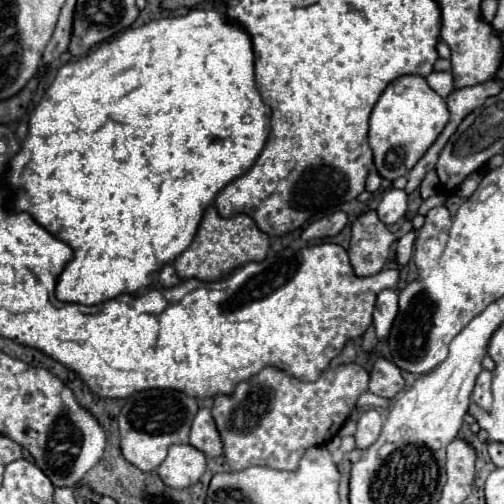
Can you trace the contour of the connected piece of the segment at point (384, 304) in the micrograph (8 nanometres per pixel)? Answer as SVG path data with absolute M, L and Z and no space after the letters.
M392 289L380 291L374 309L374 327L378 339L388 339L396 315L398 315L398 293Z

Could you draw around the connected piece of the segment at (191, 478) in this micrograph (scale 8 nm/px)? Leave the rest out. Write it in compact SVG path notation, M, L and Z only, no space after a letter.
M172 445L168 457L158 467L164 485L172 489L186 489L200 481L206 471L206 455L192 445Z

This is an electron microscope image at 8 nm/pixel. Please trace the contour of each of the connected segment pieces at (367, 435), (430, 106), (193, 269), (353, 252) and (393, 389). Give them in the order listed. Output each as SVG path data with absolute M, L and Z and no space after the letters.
M366 409L360 419L358 419L358 429L356 429L356 449L353 449L346 455L346 459L354 465L356 461L362 459L361 449L368 449L380 435L382 431L382 415L378 409Z
M404 75L392 81L380 95L374 113L370 117L368 141L374 151L374 167L382 179L394 181L408 175L418 159L428 151L428 147L442 133L448 123L446 99L432 91L424 77Z
M208 207L194 241L184 253L176 257L174 269L180 279L196 277L200 281L218 281L250 261L262 261L268 249L270 249L270 239L268 235L264 235L264 231L256 227L252 217L240 213L240 215L224 219L218 215L216 207Z
M376 211L362 213L352 223L350 237L350 263L360 277L368 277L378 273L390 253L392 243L396 241L396 233L388 231L386 225L378 219Z
M376 359L370 375L370 393L376 393L380 397L394 397L404 387L404 379L400 375L400 369L388 361L388 359Z

